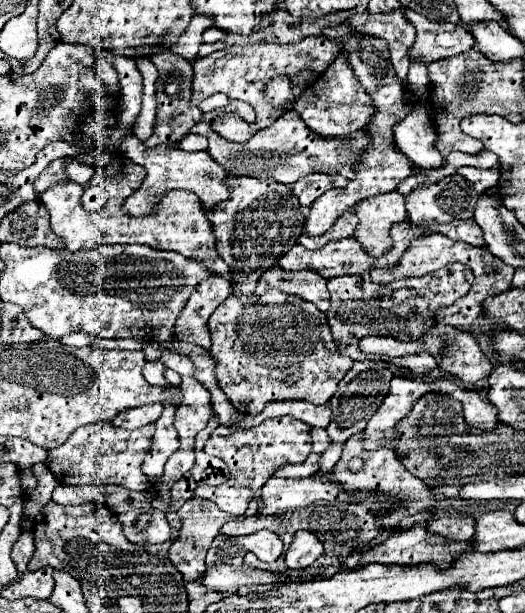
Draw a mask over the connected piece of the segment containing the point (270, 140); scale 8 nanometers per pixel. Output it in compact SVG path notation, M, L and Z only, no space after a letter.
M288 110L272 126L258 130L248 142L238 144L230 140L214 140L214 118L214 112L204 114L200 124L196 124L190 132L204 134L208 138L208 154L232 176L252 176L258 180L276 180L282 184L290 184L310 172L326 172L342 174L350 180L354 176L352 164L360 160L362 150L370 144L370 136L364 130L352 134L350 138L320 138L310 132L310 128L300 120L296 110Z

